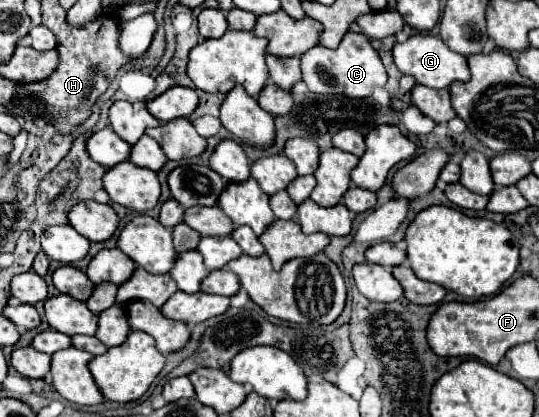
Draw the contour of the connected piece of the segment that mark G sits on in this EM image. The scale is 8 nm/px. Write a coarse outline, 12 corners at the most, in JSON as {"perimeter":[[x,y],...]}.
{"perimeter":[[440,37],[394,45],[394,63],[420,85],[470,81],[464,55]]}

